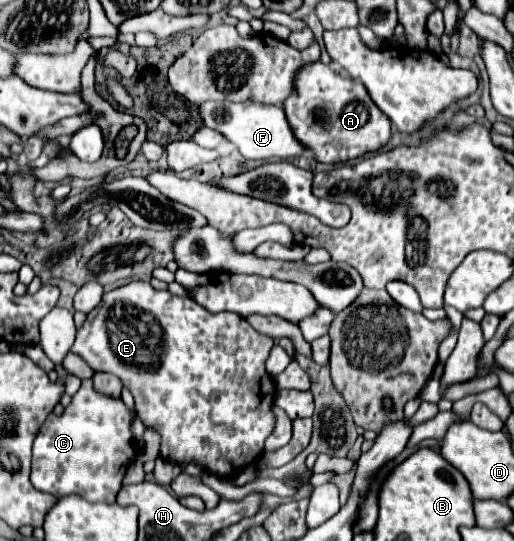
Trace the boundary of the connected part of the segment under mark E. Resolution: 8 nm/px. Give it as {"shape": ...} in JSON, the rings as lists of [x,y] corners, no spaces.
{"shape":[[[129,282],[121,288],[115,288],[111,292],[107,292],[103,296],[103,302],[87,314],[85,324],[77,330],[77,338],[71,346],[71,352],[81,356],[95,372],[109,372],[115,374],[123,386],[133,394],[135,398],[135,410],[139,420],[145,424],[145,428],[155,430],[161,436],[161,448],[159,454],[161,458],[165,458],[167,462],[175,462],[175,464],[185,464],[185,462],[195,462],[197,466],[201,466],[203,470],[207,470],[209,474],[215,474],[223,480],[235,480],[235,476],[239,472],[243,472],[249,464],[253,464],[261,454],[263,454],[263,446],[267,436],[273,432],[275,428],[275,412],[273,412],[273,404],[275,404],[275,382],[271,378],[271,374],[265,370],[265,360],[273,348],[273,338],[263,336],[259,332],[255,332],[249,322],[233,312],[221,312],[221,314],[209,314],[205,308],[201,308],[197,302],[193,302],[191,298],[183,298],[183,296],[175,296],[167,290],[155,290],[149,282]]]}

